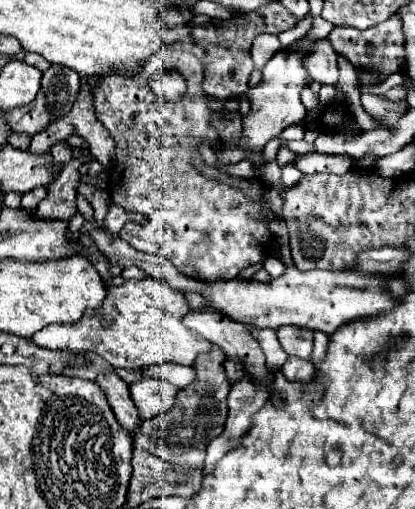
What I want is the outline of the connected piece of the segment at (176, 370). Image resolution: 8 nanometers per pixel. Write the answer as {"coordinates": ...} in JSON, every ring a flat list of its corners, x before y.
{"coordinates":[[158,364,158,366,150,366,150,368,142,368,140,370,144,376,150,378,158,378,164,382,172,382,178,388,188,386,194,380,194,368,192,366,168,366,168,364]]}

